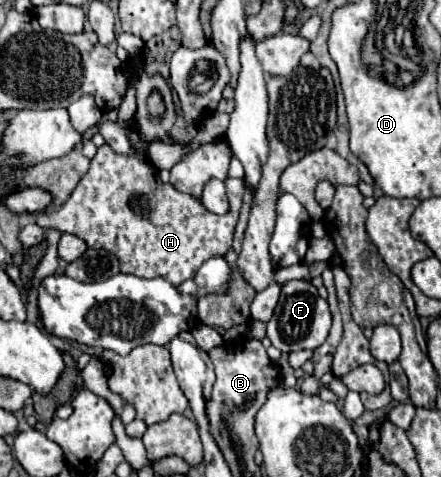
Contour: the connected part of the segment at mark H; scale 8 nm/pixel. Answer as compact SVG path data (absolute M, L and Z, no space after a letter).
M103 144L91 160L87 174L83 176L83 180L79 180L77 188L69 196L69 200L53 214L37 214L35 222L41 228L57 228L61 232L75 234L83 238L89 248L101 248L115 254L119 258L123 274L133 274L141 278L161 276L169 284L179 286L181 282L193 278L203 262L207 262L213 256L223 256L231 248L233 230L237 224L237 214L246 186L243 178L227 178L225 186L231 210L224 215L213 214L193 196L175 190L171 184L163 184L159 178L159 170L151 162L145 164L145 160L139 160L135 156L115 154L109 144Z

